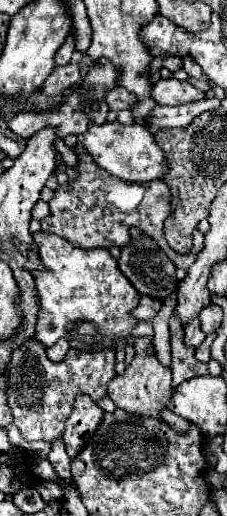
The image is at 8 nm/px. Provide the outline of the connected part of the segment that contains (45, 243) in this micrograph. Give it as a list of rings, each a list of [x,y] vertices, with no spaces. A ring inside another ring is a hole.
[[[47,231],[33,233],[33,243],[41,263],[45,265],[45,269],[33,271],[39,291],[39,341],[51,347],[63,337],[73,349],[81,349],[81,335],[107,335],[109,341],[117,339],[117,343],[123,345],[123,339],[137,325],[137,319],[131,319],[131,311],[141,295],[125,279],[125,275],[119,273],[117,261],[111,253],[103,247],[79,249],[67,239]]]

